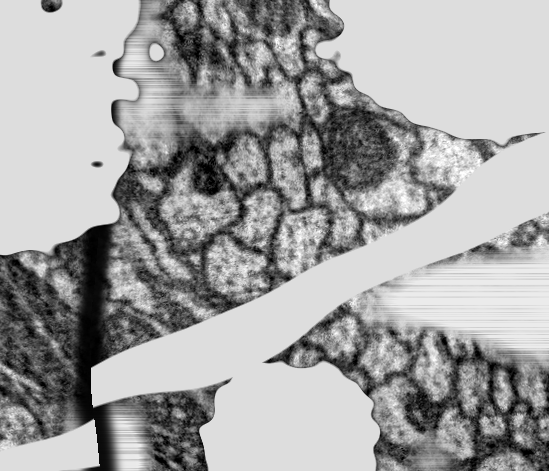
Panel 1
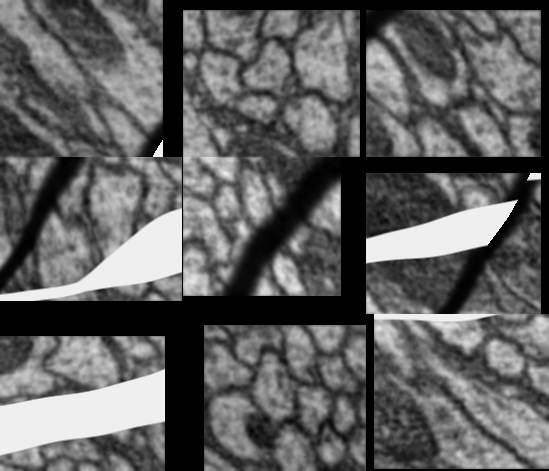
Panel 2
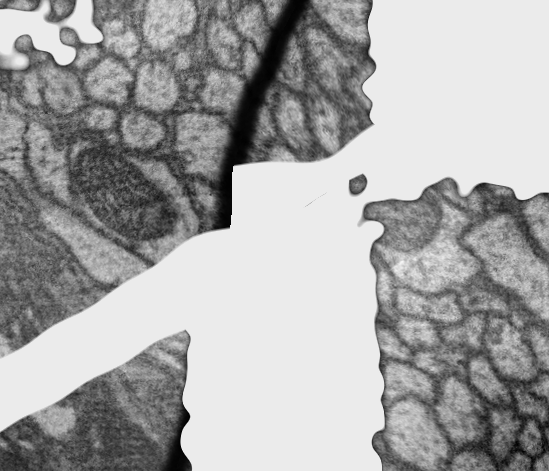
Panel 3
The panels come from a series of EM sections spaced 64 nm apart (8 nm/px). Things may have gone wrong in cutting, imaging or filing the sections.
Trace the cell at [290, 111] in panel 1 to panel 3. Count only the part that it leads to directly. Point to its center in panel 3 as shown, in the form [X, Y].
[292, 122]

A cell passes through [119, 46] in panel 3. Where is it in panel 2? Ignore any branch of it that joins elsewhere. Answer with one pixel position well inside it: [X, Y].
[282, 16]

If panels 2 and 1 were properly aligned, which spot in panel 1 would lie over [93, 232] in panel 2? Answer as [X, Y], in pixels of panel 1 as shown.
[275, 262]

